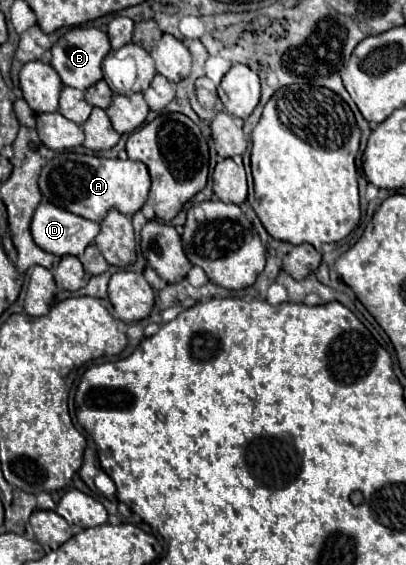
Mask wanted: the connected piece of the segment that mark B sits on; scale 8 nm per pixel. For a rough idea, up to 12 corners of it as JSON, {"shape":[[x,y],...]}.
{"shape":[[73,27],[51,47],[67,87],[85,91],[103,77],[107,33]]}

